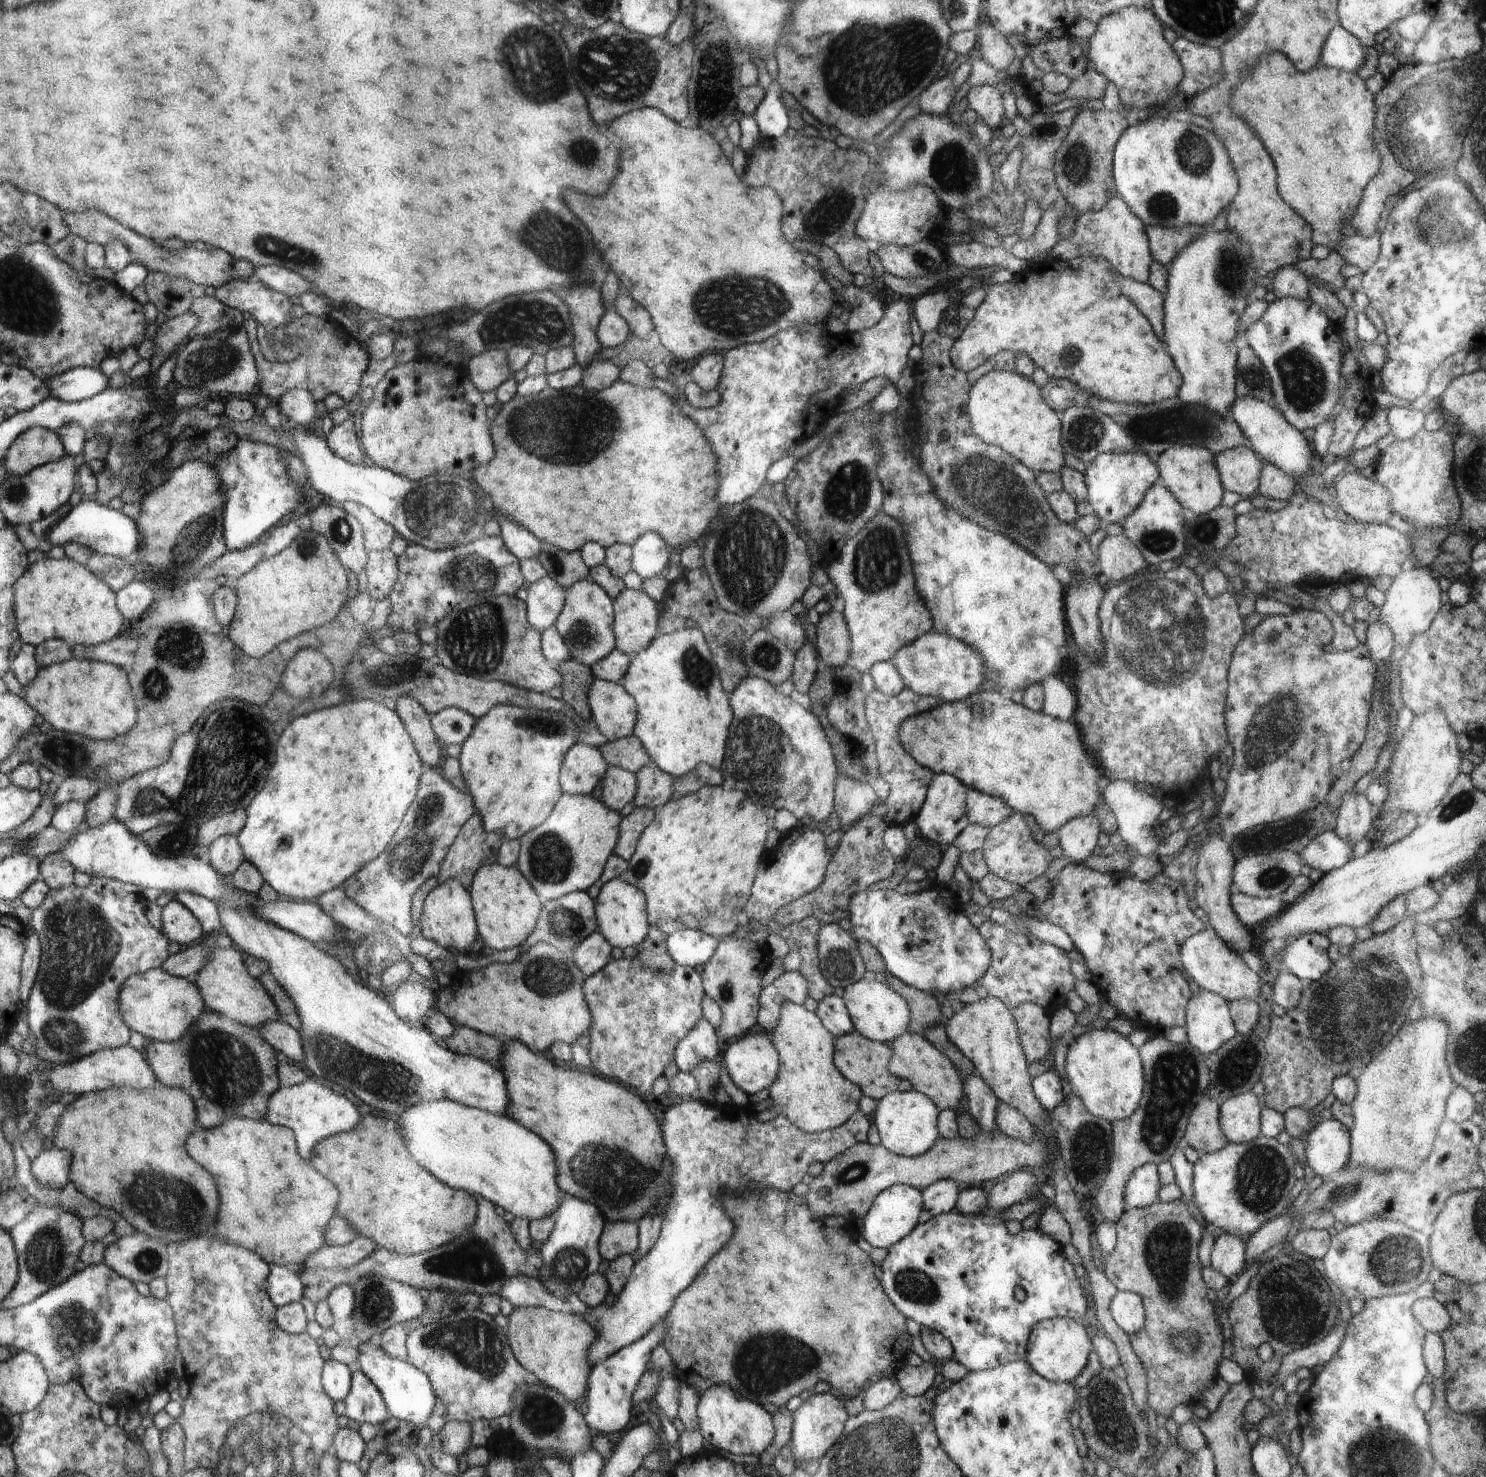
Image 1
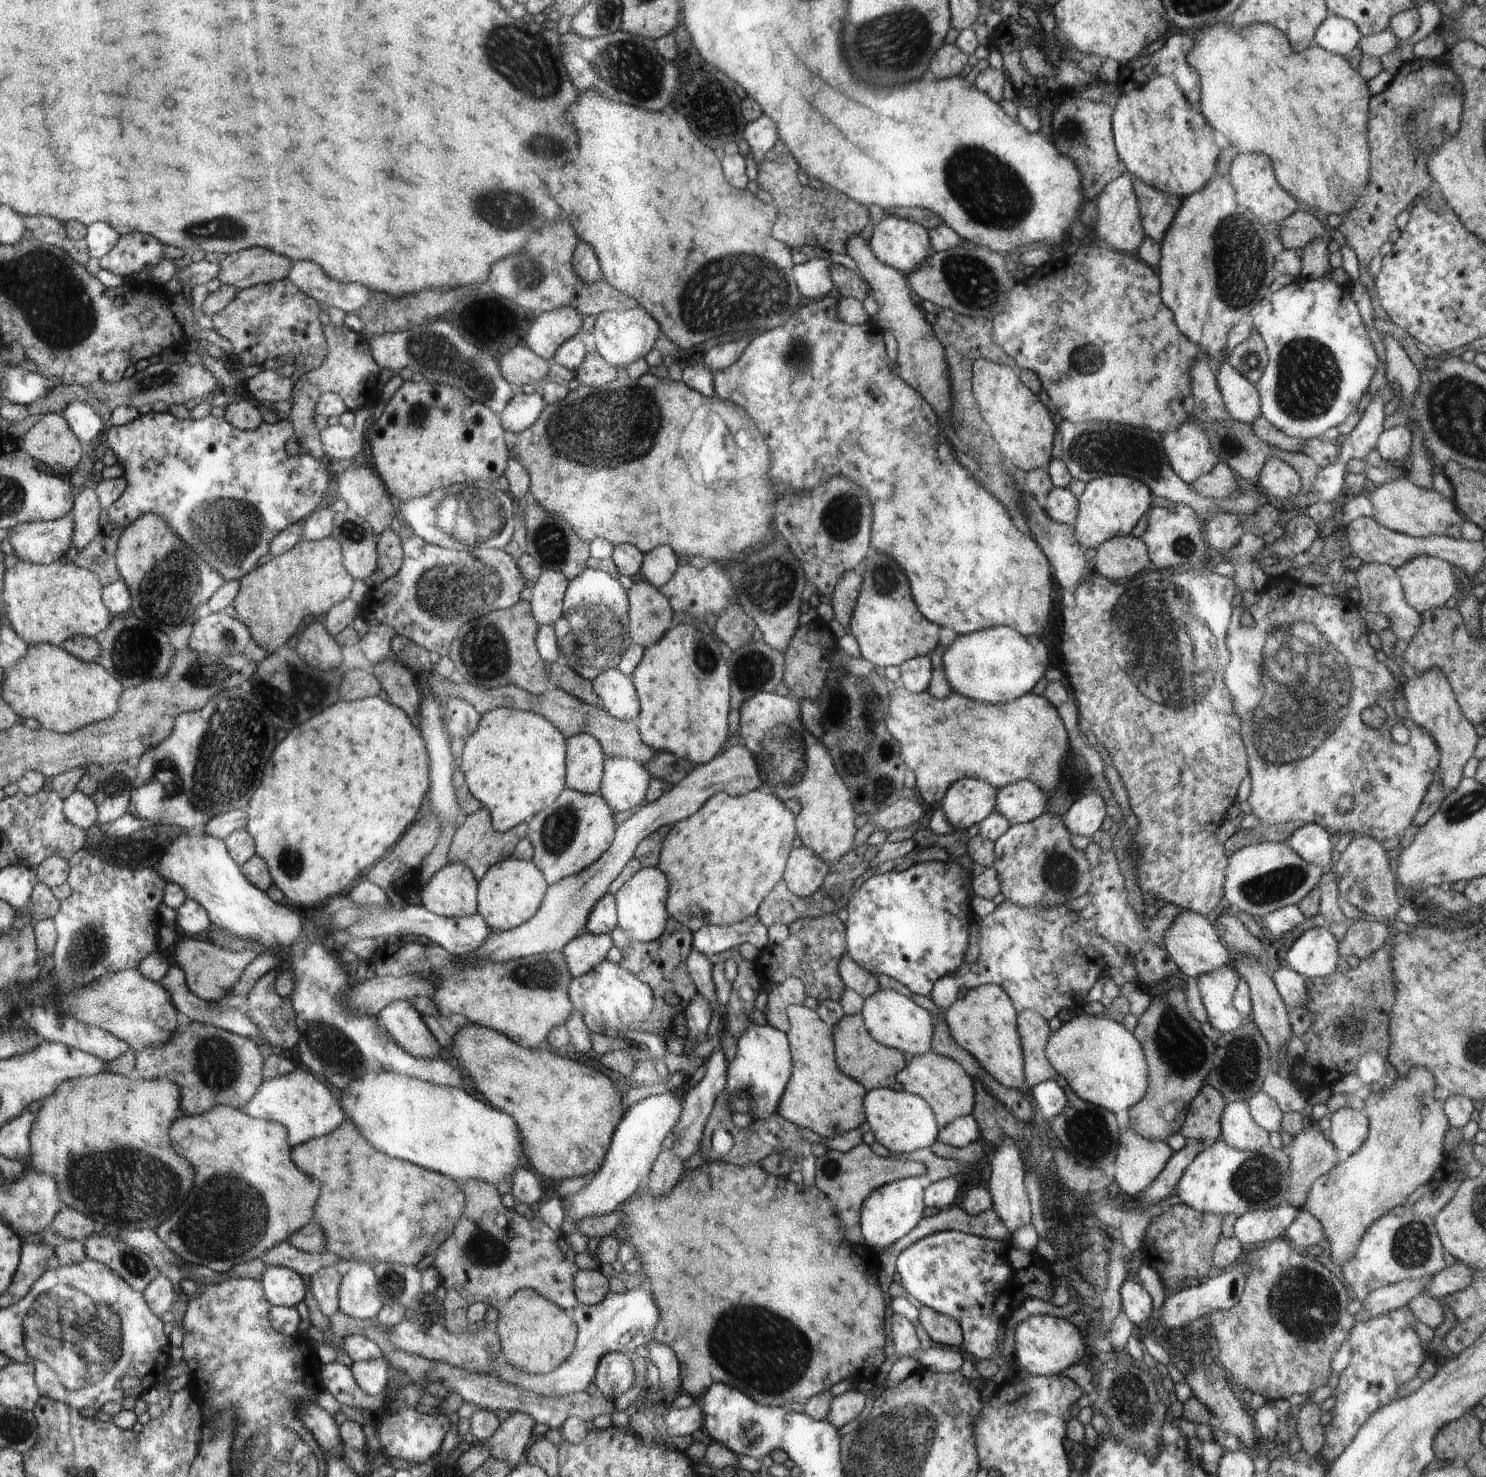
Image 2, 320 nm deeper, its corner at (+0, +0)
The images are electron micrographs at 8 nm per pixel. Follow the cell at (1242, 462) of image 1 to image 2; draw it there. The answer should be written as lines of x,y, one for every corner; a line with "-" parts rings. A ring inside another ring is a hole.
1217,462
1216,467
1208,474
1200,476
1195,483
1190,484
1193,492
1208,498
1226,499
1235,496
1240,486
1234,472
1222,462

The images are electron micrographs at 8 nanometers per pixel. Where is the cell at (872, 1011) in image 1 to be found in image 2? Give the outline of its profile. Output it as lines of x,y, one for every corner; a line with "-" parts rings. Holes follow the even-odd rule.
879,989
870,998
864,998
861,1016
868,1033
879,1044
898,1048
901,1052
908,1052
908,1055
912,1056
920,1056
920,1054
931,1052
932,1032
935,1032
934,1020
924,1008
916,1005
910,997
891,989

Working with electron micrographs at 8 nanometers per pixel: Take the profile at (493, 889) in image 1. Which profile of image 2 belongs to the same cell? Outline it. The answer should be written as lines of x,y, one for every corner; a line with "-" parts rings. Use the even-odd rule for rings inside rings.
514,856
496,864
480,880
479,912
493,931
508,931
520,927
532,919
546,898
547,880
542,870
532,861
517,860

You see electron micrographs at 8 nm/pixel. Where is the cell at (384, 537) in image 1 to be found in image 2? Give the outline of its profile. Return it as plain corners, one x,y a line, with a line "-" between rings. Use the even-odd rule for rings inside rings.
357,464
346,468
338,480
340,499
348,504
350,511
368,522
376,536
387,531
398,511
382,480
372,468

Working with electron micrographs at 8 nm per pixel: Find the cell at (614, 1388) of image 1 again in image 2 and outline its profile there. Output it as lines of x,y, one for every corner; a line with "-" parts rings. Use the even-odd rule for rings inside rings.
610,1352
599,1361
595,1384
602,1397
612,1401
634,1386
634,1364
630,1355

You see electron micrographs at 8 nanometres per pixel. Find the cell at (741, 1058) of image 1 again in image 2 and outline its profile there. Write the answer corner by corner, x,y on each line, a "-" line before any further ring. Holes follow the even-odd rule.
754,1025
742,1032
738,1040
736,1058
728,1063
726,1086
721,1093
728,1100
730,1112
746,1114
753,1120
762,1120
778,1112
780,1096
786,1090
794,1071
794,1059
790,1056
790,1038
771,1025

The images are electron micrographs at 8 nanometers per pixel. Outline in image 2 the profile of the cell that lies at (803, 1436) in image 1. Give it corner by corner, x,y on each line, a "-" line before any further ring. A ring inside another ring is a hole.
857,1388
844,1392
841,1396
832,1398
830,1402
830,1414
826,1421
834,1425
838,1430
840,1426
848,1424
854,1418
859,1421
858,1414
862,1414
862,1408
866,1408
867,1396

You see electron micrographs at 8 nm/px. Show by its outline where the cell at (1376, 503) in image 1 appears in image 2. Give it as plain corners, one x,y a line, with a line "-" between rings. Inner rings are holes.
1404,477
1378,485
1373,492
1367,493
1367,497
1376,512
1373,517
1376,523
1412,537
1446,535
1448,526
1460,526
1466,521
1454,500
1447,500
1435,489
1424,490

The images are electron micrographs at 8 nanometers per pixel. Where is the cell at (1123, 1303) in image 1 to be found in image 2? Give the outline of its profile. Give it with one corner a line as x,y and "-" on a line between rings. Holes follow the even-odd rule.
1126,1280
1120,1288
1121,1306
1125,1316
1138,1325
1150,1318
1153,1300
1142,1284

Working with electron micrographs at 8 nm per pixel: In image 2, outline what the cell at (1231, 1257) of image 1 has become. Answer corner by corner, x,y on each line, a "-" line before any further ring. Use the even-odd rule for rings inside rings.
1282,1204
1264,1212
1246,1212
1234,1222
1234,1238
1241,1245
1279,1239
1300,1211
1300,1208

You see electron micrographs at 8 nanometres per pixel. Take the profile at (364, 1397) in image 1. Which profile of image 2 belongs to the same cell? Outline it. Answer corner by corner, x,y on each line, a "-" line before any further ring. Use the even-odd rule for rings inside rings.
385,1359
354,1362
350,1371
358,1387
368,1397
369,1404
381,1400
391,1373
391,1368

